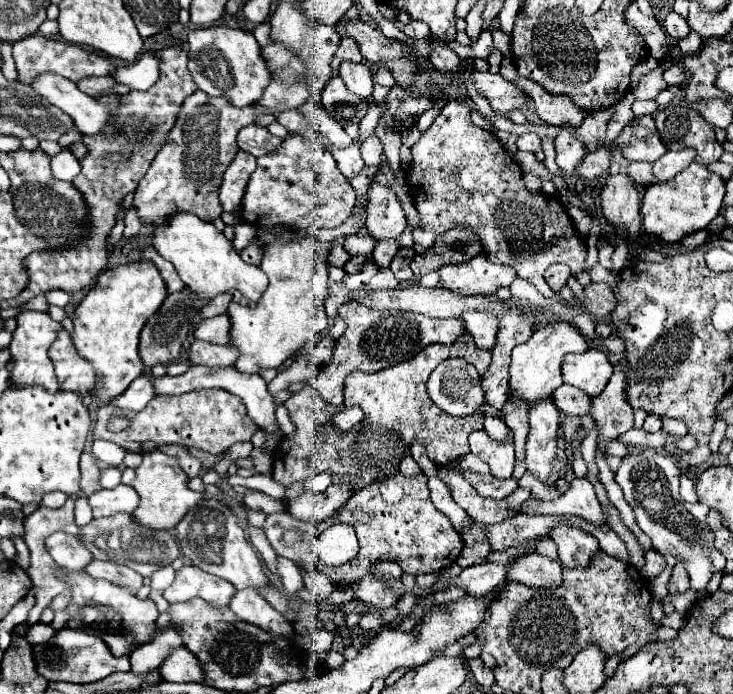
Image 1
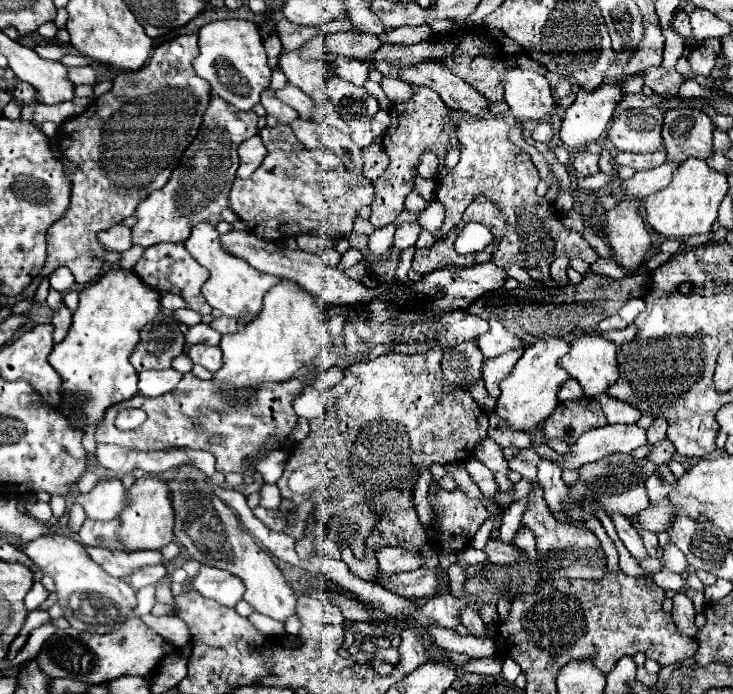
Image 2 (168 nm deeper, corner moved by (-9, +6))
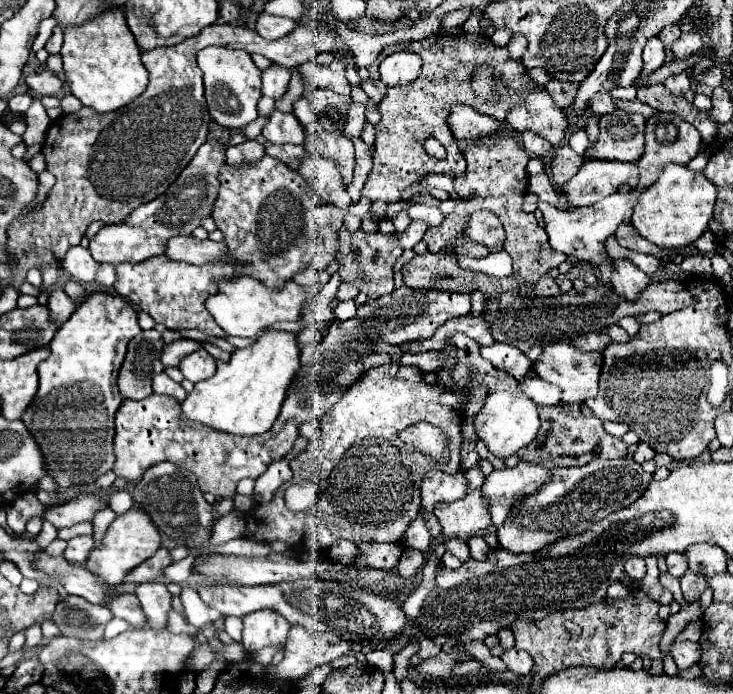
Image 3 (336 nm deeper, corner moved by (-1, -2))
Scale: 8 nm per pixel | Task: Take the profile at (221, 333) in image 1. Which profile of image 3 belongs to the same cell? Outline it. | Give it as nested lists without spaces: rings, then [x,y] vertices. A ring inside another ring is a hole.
[[[178,339],[178,341],[174,341],[174,343],[164,345],[164,349],[162,349],[162,359],[160,359],[160,361],[164,363],[164,367],[178,367],[180,361],[182,361],[186,355],[198,351],[200,347],[202,347],[202,345],[200,345],[198,341]]]

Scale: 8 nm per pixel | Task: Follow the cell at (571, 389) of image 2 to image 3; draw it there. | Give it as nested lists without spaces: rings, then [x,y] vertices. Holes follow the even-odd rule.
[[[540,377],[526,381],[524,393],[528,397],[532,397],[532,401],[536,401],[538,405],[558,405],[562,399],[562,389],[554,383],[540,379]]]

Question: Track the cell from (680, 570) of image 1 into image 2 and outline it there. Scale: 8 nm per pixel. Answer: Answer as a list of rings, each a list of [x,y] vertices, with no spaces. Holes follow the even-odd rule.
[[[684,589],[676,593],[674,597],[674,609],[672,609],[672,619],[674,623],[678,625],[678,631],[684,635],[684,637],[690,637],[690,639],[696,639],[698,635],[698,627],[694,625],[694,605],[692,601],[684,595]]]

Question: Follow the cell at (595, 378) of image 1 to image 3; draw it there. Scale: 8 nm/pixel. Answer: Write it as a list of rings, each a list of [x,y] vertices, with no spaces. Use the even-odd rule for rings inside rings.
[[[554,343],[550,347],[546,347],[542,351],[542,355],[536,359],[534,363],[534,371],[540,379],[556,383],[558,387],[562,387],[562,403],[584,403],[590,397],[598,395],[598,377],[600,377],[600,369],[602,369],[604,357],[602,353],[596,351],[580,351],[574,345],[566,345],[566,343]]]

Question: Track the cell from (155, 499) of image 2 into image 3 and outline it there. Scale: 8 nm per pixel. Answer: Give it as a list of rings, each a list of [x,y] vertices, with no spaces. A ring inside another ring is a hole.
[[[132,507],[128,509],[126,513],[118,515],[108,531],[104,533],[104,539],[102,539],[102,545],[92,549],[88,561],[86,561],[86,567],[88,571],[96,573],[98,581],[108,589],[108,591],[114,591],[118,585],[124,583],[124,575],[140,565],[142,561],[146,561],[148,557],[152,557],[156,551],[160,549],[160,533],[156,529],[156,525],[152,523],[152,519],[148,517],[148,513],[142,509],[142,507]]]

